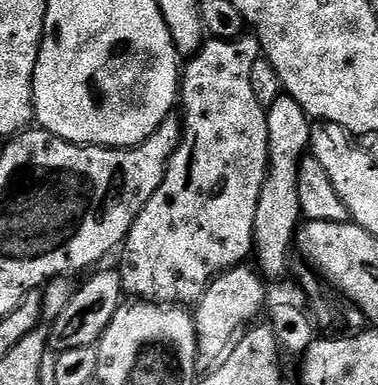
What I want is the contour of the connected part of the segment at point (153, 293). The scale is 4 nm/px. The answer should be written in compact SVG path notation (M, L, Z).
M241 36L239 38L212 38L205 41L200 50L187 59L182 70L179 96L182 106L184 102L180 143L170 160L162 184L158 184L158 192L154 192L154 196L150 196L146 208L142 208L142 212L134 220L127 238L122 243L124 255L120 258L118 273L125 295L132 294L128 296L136 300L161 304L195 304L204 295L213 278L217 278L225 270L232 270L235 266L249 261L250 255L253 253L254 212L258 212L258 196L262 196L262 184L266 180L266 172L268 171L268 112L265 107L258 104L252 85L250 85L250 75L252 75L254 64L261 56L259 40L254 36Z

